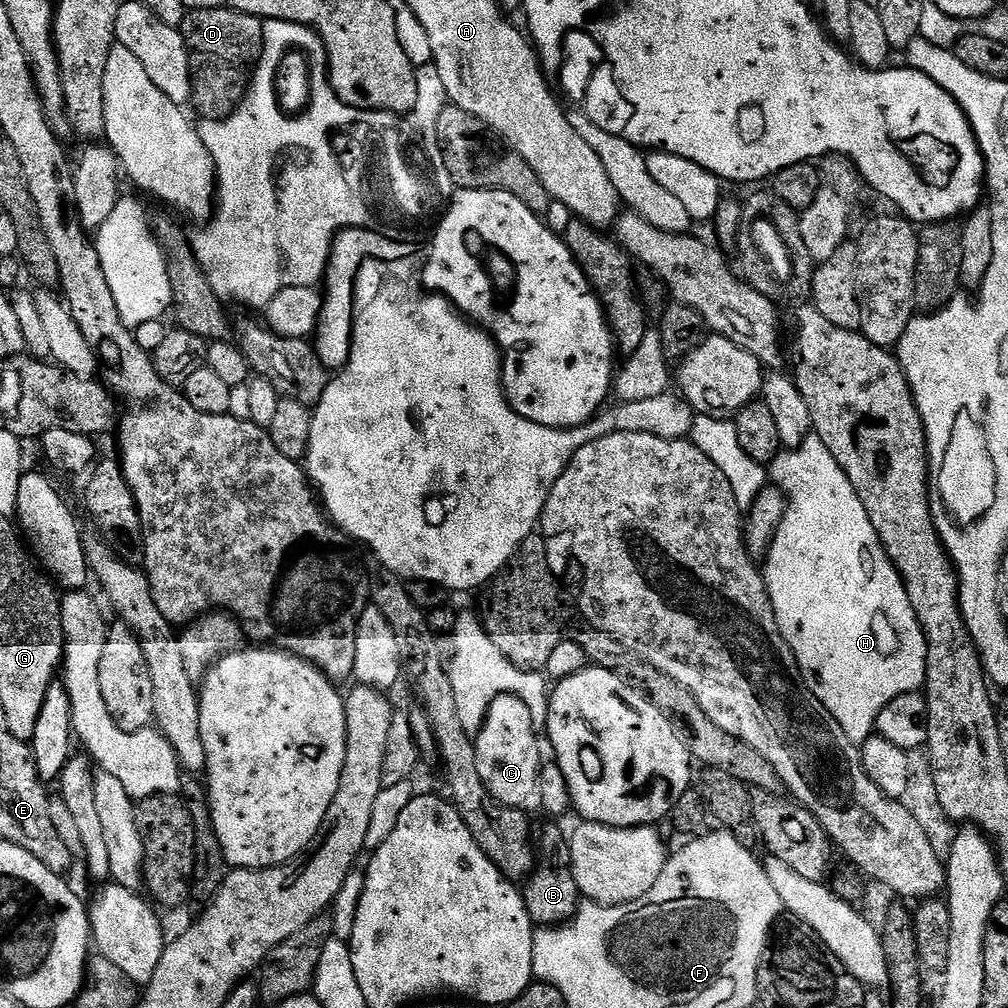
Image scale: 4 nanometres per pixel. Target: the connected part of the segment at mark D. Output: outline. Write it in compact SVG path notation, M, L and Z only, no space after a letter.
M211 8L188 10L179 29L184 33L184 41L188 47L188 57L192 67L191 107L196 107L201 121L224 120L236 112L236 107L244 101L252 74L264 49L264 21L259 16L251 16L233 8Z

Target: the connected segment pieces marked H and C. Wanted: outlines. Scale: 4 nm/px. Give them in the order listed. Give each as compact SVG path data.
M815 434L810 435L807 440L802 442L800 447L781 451L780 457L770 465L770 472L772 472L771 483L775 487L781 488L788 496L786 518L782 518L780 533L776 536L772 549L767 554L766 563L762 568L764 580L768 584L768 593L774 606L776 624L780 627L782 638L790 646L790 650L798 662L800 673L806 682L806 686L816 695L818 702L822 702L822 706L826 706L826 710L836 719L838 726L842 726L842 730L846 730L846 738L850 738L853 744L857 746L862 745L862 759L866 774L887 796L898 798L905 793L906 784L910 779L909 753L903 748L894 746L894 742L886 742L881 736L877 736L873 732L878 714L888 703L894 698L905 696L907 692L914 692L924 687L924 675L926 674L926 662L928 661L928 643L924 640L924 632L920 629L920 623L914 614L914 606L910 606L910 598L906 594L906 586L902 582L898 570L890 562L886 550L880 546L878 534L874 530L874 526L870 522L870 518L866 514L858 494L854 490L850 478L842 470L842 466L838 466L834 454L830 454L830 450L826 450L826 446Z
M500 697L490 700L482 730L475 737L475 766L483 785L497 804L508 807L525 807L531 797L535 797L540 777L542 759L540 744L536 734L535 713L528 710L519 699Z

